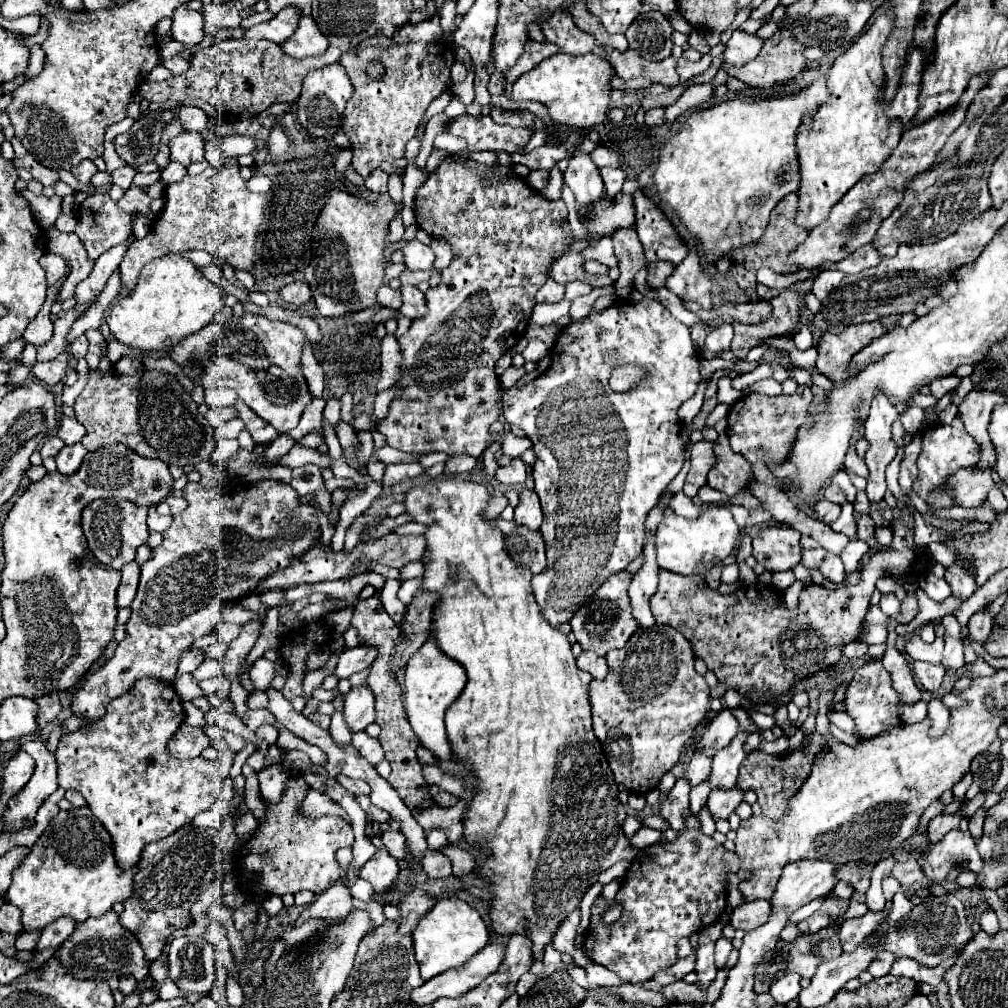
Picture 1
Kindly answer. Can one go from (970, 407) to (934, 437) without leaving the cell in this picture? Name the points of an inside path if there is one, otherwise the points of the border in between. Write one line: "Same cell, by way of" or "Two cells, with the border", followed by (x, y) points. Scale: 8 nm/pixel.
Two cells, with the border (958, 415), (961, 417), (971, 438), (977, 443), (980, 452), (980, 458), (973, 467)

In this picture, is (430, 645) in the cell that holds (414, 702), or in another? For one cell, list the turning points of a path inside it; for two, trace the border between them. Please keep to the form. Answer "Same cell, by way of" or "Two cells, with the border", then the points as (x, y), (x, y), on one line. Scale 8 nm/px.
Same cell, by way of (417, 673)

